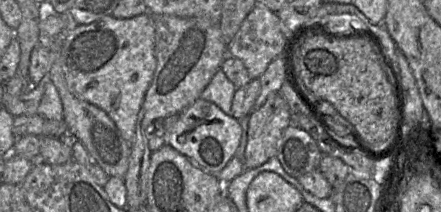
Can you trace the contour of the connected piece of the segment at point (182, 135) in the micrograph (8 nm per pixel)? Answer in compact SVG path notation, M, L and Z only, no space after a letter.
M199 97L178 114L166 143L185 155L204 172L217 176L235 156L241 134L242 129L238 119L223 112L215 103Z

